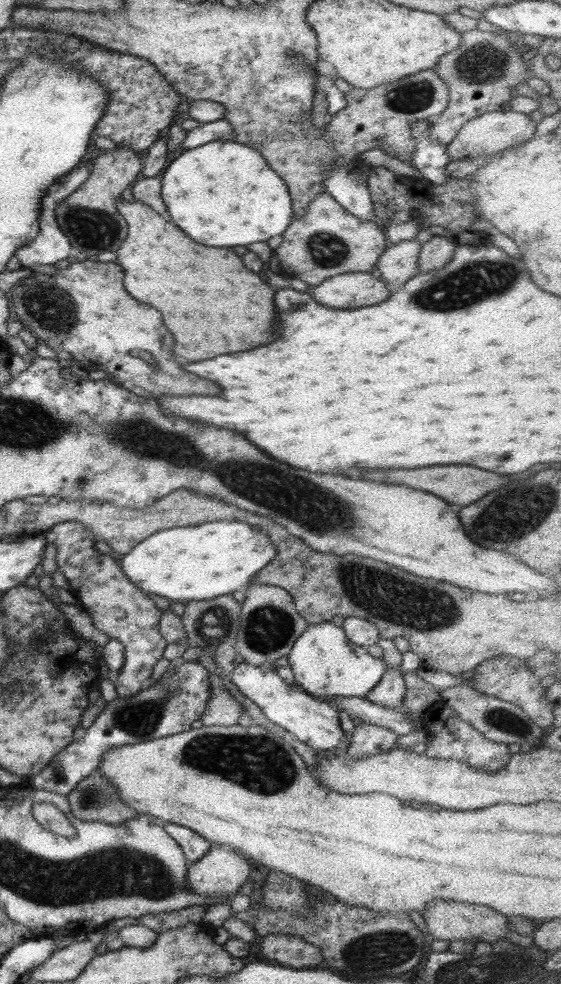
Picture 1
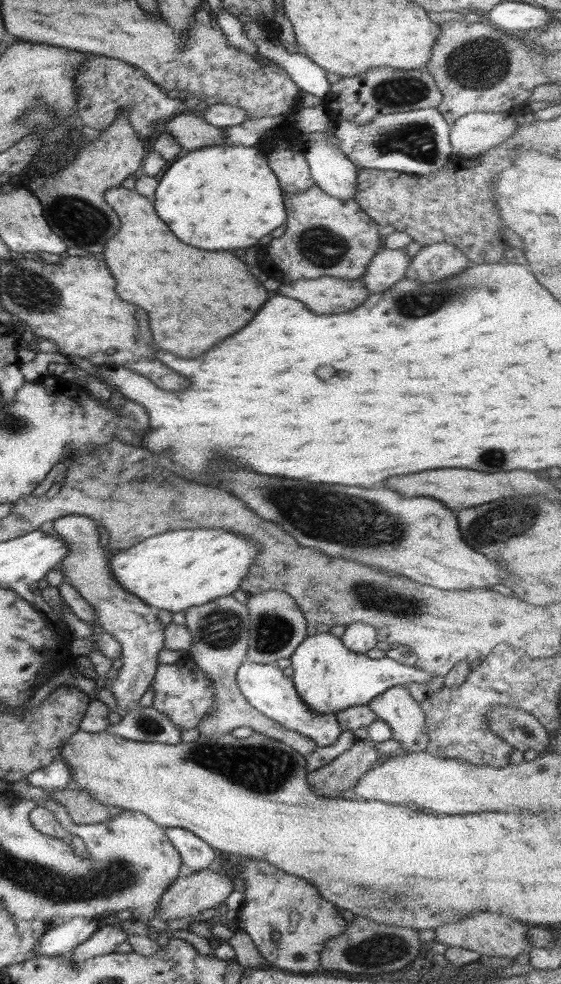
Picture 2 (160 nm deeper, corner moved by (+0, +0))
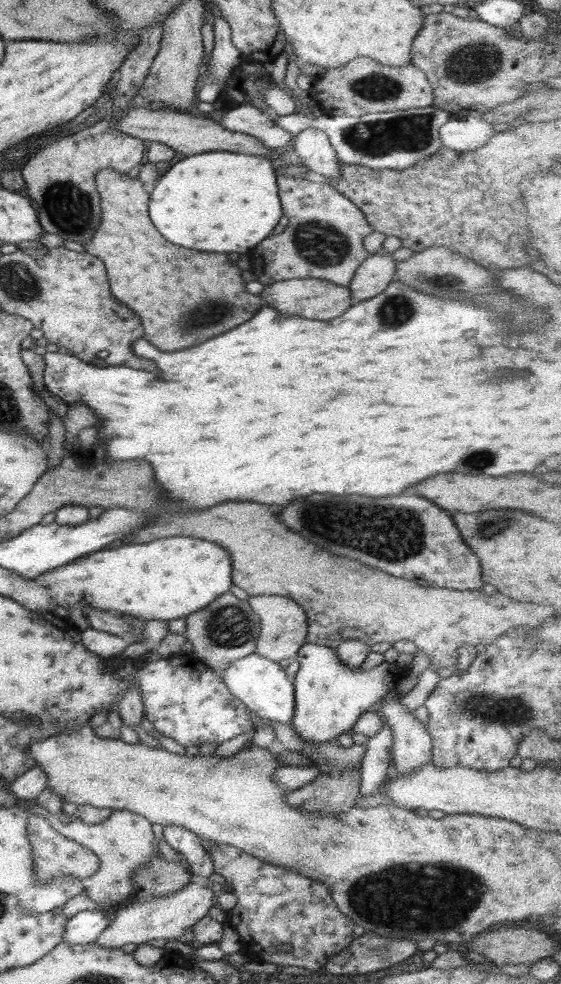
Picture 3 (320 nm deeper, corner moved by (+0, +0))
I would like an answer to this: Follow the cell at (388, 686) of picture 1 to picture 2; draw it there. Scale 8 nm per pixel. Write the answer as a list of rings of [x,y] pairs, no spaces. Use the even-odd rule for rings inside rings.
[[[393,686],[367,705],[379,720],[390,726],[391,740],[402,743],[404,754],[427,749],[429,737],[425,728],[425,714],[407,686]]]

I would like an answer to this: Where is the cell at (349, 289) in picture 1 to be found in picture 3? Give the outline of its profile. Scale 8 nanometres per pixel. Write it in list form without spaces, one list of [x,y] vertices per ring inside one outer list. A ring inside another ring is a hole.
[[[292,278],[273,282],[265,285],[260,295],[265,306],[276,309],[282,316],[301,316],[302,318],[312,318],[314,320],[336,318],[338,314],[342,314],[354,304],[348,287],[338,286],[333,282],[320,278]]]

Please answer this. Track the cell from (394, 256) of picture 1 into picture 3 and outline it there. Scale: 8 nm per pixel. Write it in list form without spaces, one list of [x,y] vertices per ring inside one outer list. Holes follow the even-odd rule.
[[[382,252],[366,258],[352,277],[349,288],[352,301],[358,303],[380,294],[394,281],[398,261],[392,259],[391,254]]]

